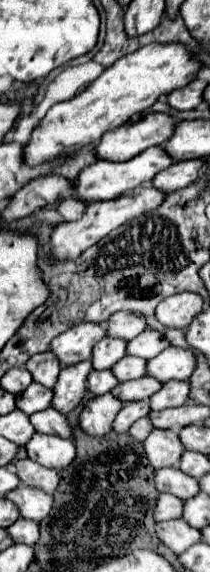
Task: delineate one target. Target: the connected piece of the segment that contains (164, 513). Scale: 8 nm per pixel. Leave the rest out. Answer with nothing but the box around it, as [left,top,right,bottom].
[154,493,182,521]

